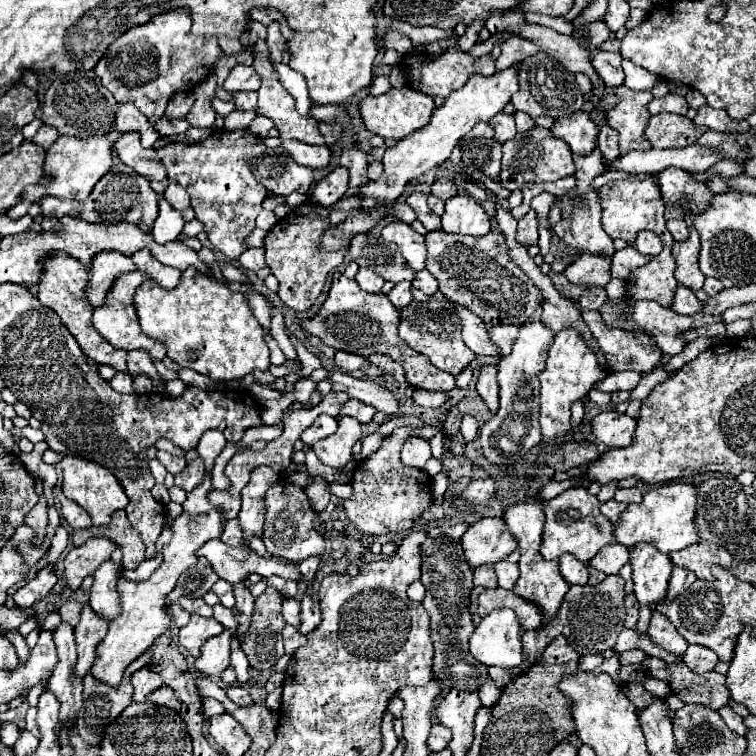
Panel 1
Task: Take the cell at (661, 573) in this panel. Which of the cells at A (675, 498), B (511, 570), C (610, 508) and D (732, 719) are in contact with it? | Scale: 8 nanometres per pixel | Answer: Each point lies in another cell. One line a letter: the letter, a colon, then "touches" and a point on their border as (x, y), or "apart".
A: touches (651, 545)
B: apart
C: apart
D: apart

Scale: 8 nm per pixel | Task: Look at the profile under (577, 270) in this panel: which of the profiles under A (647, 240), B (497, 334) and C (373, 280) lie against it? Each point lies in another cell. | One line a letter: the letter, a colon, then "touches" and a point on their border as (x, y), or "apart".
A: apart
B: apart
C: apart

